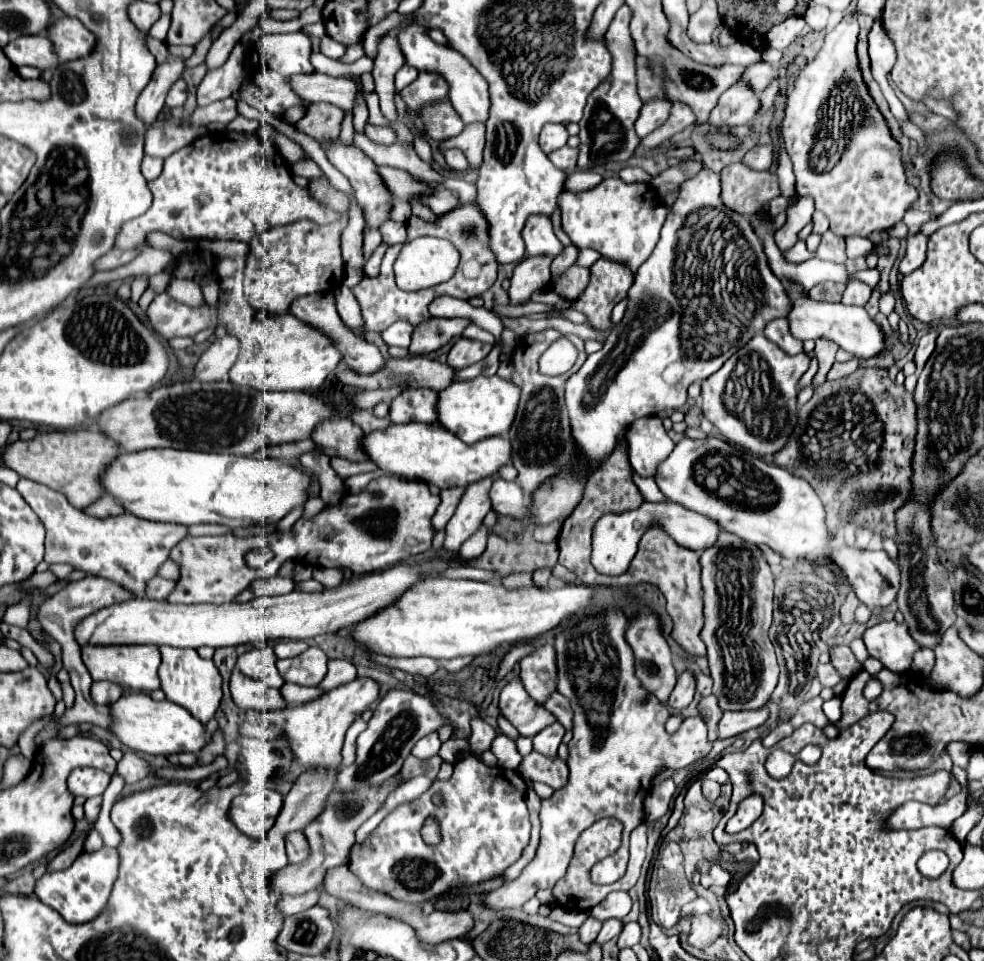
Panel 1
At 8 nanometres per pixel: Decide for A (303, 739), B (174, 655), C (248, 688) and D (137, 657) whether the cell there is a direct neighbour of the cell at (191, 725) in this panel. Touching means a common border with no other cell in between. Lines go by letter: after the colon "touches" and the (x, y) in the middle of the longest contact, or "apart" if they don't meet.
A: apart
B: touches (187, 710)
C: apart
D: touches (140, 692)

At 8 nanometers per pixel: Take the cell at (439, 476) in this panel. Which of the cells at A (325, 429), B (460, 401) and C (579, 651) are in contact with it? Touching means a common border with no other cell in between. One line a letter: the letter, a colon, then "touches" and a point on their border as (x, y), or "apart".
A: touches (363, 447)
B: touches (463, 440)
C: apart

